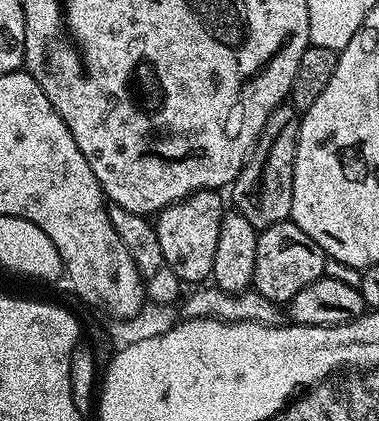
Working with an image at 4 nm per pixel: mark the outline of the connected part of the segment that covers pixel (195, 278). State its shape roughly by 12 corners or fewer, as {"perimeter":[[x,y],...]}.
{"perimeter":[[195,192],[155,213],[162,254],[185,285],[212,275],[226,205]]}

